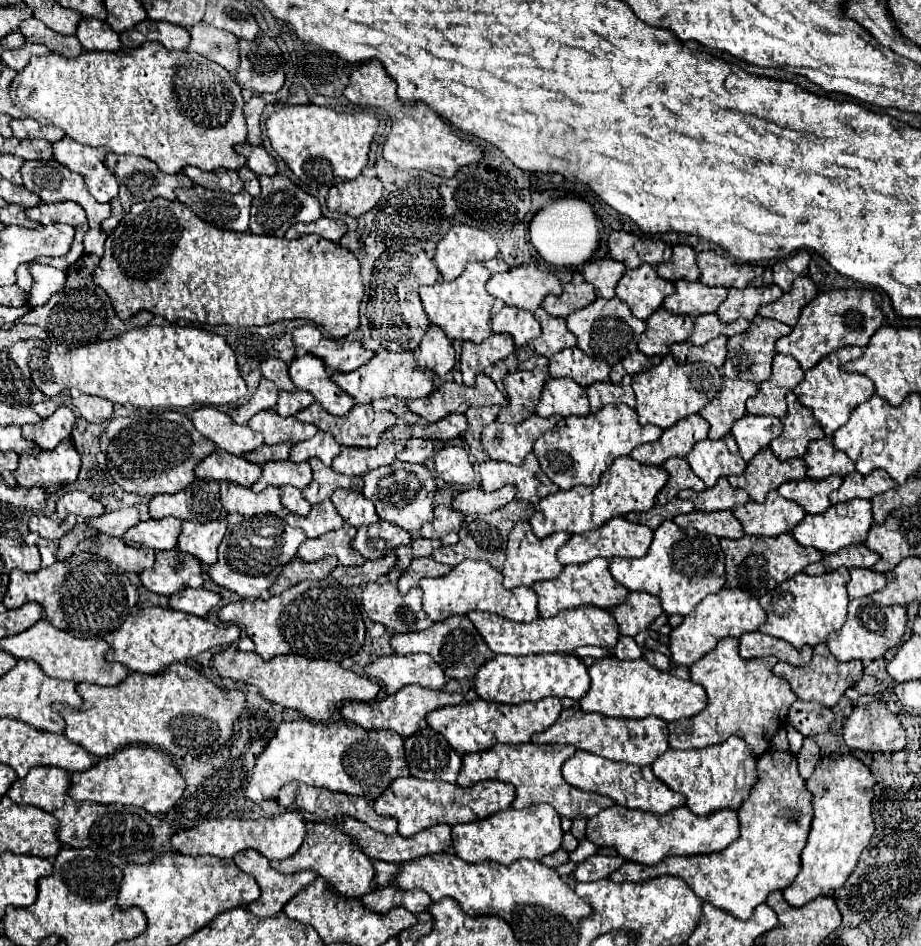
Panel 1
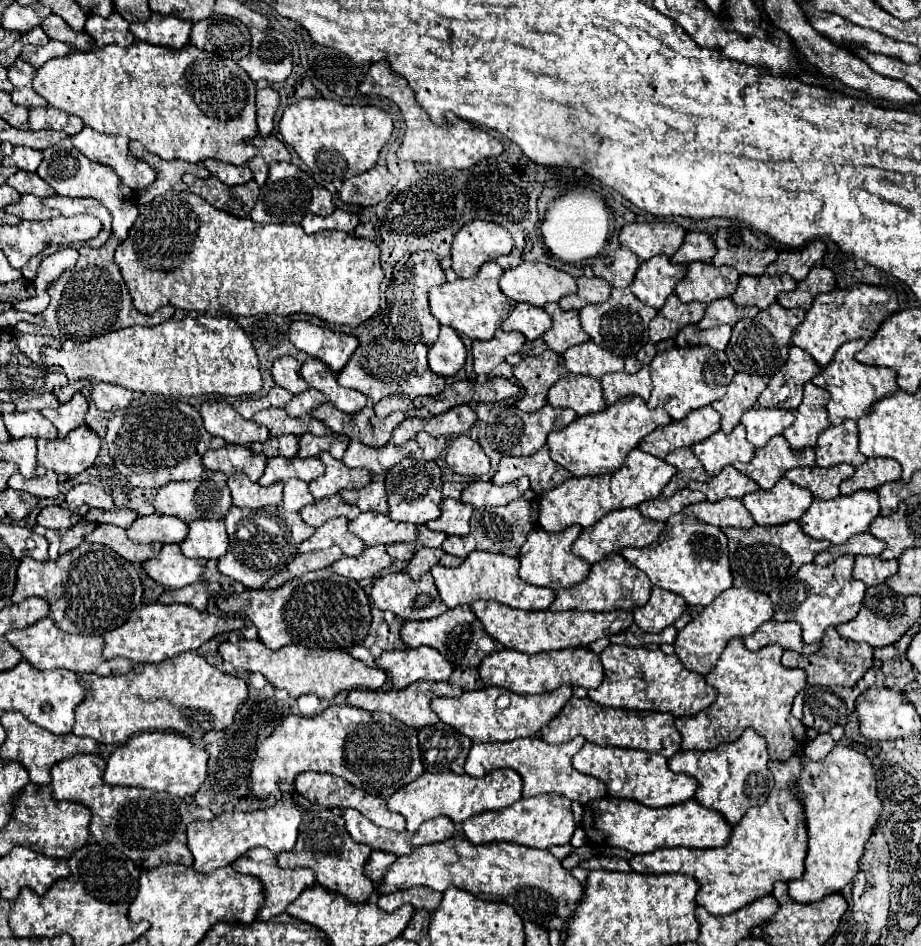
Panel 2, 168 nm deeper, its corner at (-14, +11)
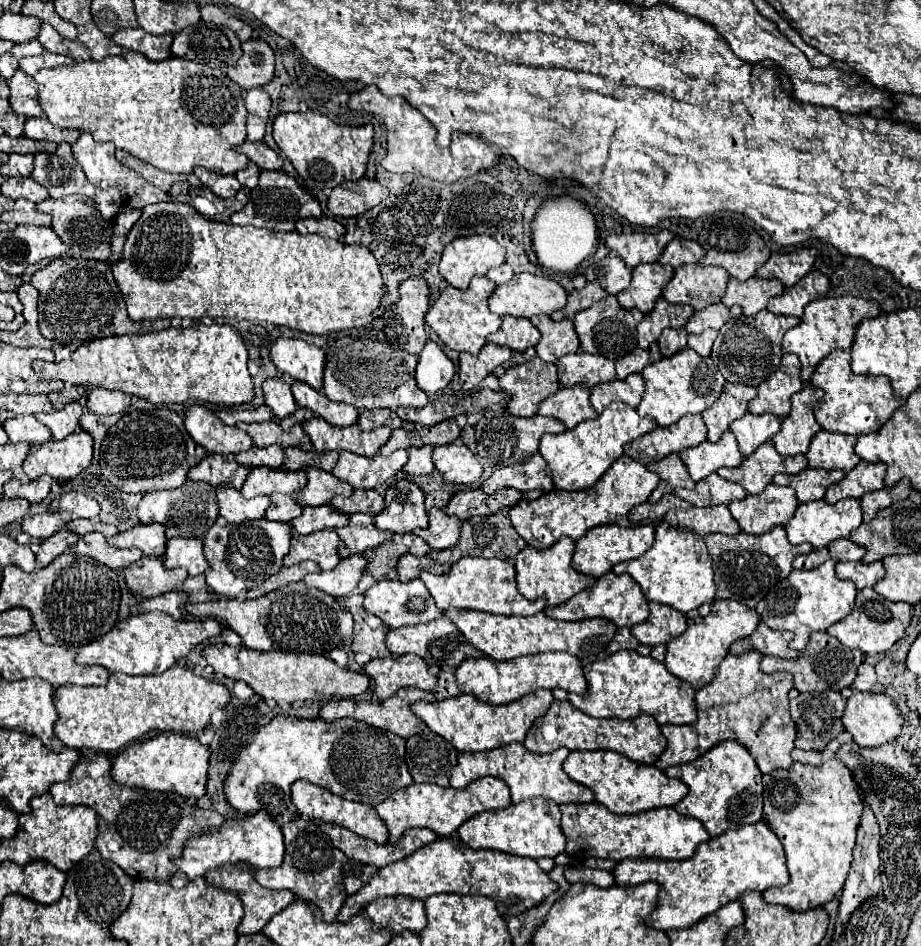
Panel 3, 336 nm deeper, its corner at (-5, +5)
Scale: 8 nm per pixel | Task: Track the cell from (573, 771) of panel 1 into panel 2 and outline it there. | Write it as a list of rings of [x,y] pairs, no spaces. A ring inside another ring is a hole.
[[[586,742],[582,746],[582,750],[572,758],[572,764],[578,768],[578,772],[592,774],[594,778],[606,782],[610,796],[630,798],[644,806],[680,804],[680,802],[694,798],[694,792],[698,788],[696,778],[692,778],[688,774],[674,774],[668,768],[668,762],[664,756],[648,754],[644,750],[612,748],[612,746],[598,746],[598,744]]]

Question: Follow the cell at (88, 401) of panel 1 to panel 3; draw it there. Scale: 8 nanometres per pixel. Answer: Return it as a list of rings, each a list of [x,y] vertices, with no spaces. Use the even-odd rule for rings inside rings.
[[[93,388],[89,392],[87,406],[95,414],[109,416],[109,414],[123,412],[129,406],[129,402],[131,402],[129,394],[123,394],[123,392],[117,392],[117,390],[107,390],[107,388]]]

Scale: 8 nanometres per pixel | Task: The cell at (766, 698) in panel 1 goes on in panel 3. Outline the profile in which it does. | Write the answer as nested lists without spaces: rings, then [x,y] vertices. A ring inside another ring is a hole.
[[[747,652],[743,656],[727,654],[715,670],[715,678],[697,690],[697,722],[695,724],[663,724],[661,732],[667,738],[667,748],[655,762],[657,768],[665,770],[673,764],[697,760],[701,754],[725,740],[743,742],[753,754],[759,770],[769,774],[777,768],[793,764],[791,750],[795,748],[795,722],[789,716],[789,690],[793,678],[787,672],[765,674],[759,668],[763,654]]]

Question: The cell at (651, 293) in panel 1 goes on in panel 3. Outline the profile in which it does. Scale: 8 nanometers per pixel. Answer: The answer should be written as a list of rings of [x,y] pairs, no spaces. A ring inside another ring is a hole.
[[[659,262],[635,266],[631,286],[617,294],[619,304],[623,308],[637,308],[643,314],[649,314],[667,282],[671,282],[673,272],[673,266],[663,266]]]

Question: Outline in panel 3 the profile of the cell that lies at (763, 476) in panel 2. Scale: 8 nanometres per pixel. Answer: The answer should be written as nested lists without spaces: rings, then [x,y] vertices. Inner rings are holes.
[[[765,442],[751,456],[747,456],[739,468],[721,468],[717,474],[725,480],[741,484],[747,494],[759,494],[775,474],[799,474],[805,468],[807,458],[803,454],[781,456],[771,442]]]

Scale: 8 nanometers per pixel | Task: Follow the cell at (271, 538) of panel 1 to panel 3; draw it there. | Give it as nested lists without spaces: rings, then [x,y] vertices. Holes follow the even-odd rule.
[[[217,516],[203,542],[205,558],[209,562],[209,568],[205,572],[209,588],[227,598],[243,598],[247,590],[259,586],[281,570],[283,558],[293,542],[293,526],[285,522],[271,522],[267,518],[229,524],[223,516]]]

